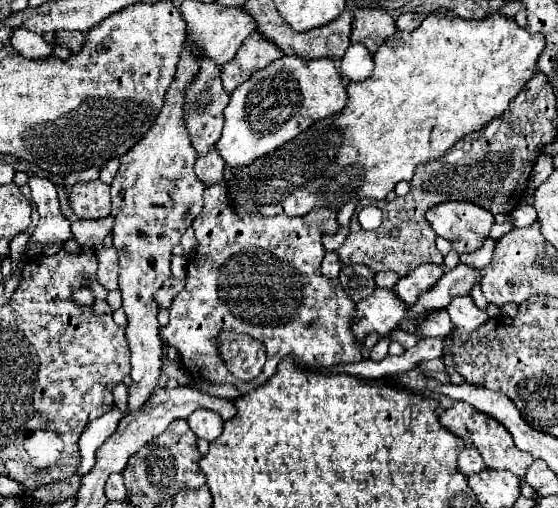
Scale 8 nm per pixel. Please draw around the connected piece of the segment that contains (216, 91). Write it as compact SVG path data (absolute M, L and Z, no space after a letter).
M206 58L202 62L200 74L196 76L194 84L190 86L190 92L186 92L186 128L190 132L192 144L198 154L210 152L210 148L214 148L214 144L218 142L218 138L222 134L222 126L224 126L226 104L228 104L228 94L220 82L220 66L214 60Z

